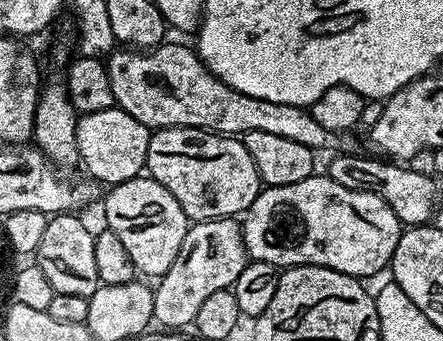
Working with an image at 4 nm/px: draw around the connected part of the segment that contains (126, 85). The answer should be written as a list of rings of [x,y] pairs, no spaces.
[[[165,42],[147,50],[120,51],[124,52],[116,52],[106,60],[115,107],[142,122],[149,130],[184,125],[237,138],[246,132],[263,130],[265,134],[278,134],[281,138],[302,142],[302,146],[313,150],[332,148],[335,144],[340,150],[351,149],[348,148],[352,144],[351,135],[337,135],[326,130],[326,126],[314,122],[307,107],[266,102],[234,90],[200,61],[195,47]]]

